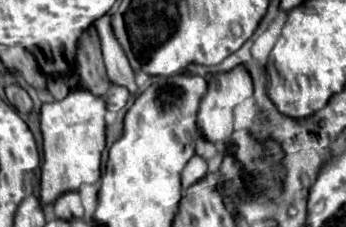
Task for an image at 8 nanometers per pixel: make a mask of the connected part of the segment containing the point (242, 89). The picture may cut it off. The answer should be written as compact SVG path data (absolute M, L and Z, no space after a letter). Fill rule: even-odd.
M236 66L228 72L216 72L208 80L208 90L200 102L198 112L198 128L202 130L204 138L210 142L224 142L232 136L232 120L234 120L234 106L254 94L252 76L246 66Z

